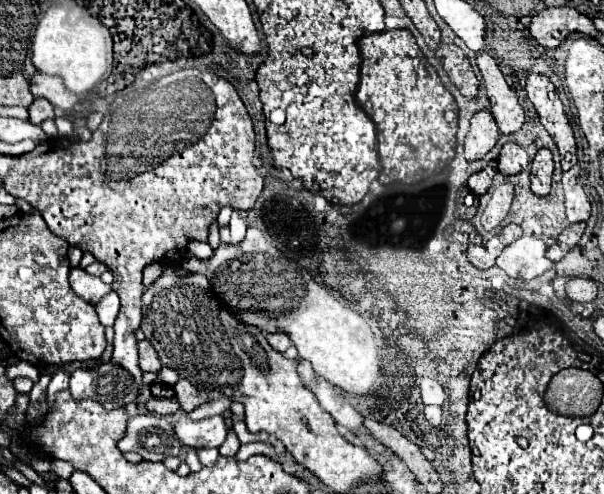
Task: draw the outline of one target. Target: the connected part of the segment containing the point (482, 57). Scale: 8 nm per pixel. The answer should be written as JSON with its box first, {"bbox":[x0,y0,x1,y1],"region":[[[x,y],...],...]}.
{"bbox":[476,52,524,134],"region":[[[486,52],[476,54],[476,64],[482,72],[486,96],[490,100],[490,112],[500,128],[500,134],[512,134],[524,124],[524,110],[518,104],[518,96],[506,84],[498,64]]]}

